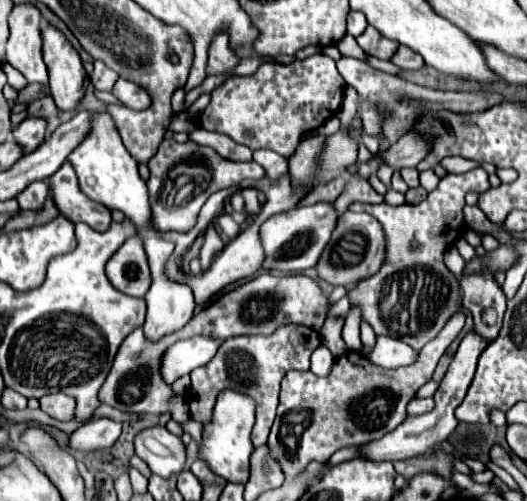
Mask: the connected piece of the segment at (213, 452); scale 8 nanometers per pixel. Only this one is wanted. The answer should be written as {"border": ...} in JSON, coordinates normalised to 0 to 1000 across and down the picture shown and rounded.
{"border":[[[423,780],[404,816],[404,836],[389,844],[385,880],[378,884],[378,912],[397,924],[397,932],[438,964],[465,968],[472,956],[472,916],[480,904],[480,884],[472,876],[484,844],[484,804],[469,788],[450,780]]]}

